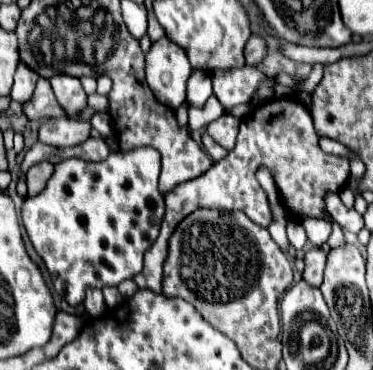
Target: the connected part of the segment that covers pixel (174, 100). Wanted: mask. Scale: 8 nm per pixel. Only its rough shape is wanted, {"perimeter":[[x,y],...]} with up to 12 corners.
{"perimeter":[[167,37],[147,53],[147,83],[165,107],[187,101],[185,51]]}

